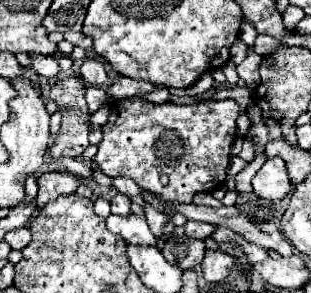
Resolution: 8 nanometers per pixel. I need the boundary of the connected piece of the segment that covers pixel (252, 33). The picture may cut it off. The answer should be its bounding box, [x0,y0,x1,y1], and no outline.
[239,20,257,48]

